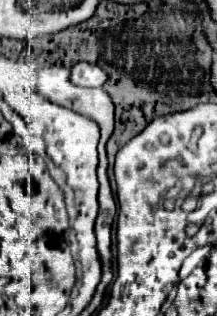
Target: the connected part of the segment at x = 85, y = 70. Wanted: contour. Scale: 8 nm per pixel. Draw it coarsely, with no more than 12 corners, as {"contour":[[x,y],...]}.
{"contour":[[88,62],[70,68],[70,82],[84,88],[100,88],[106,72]]}

